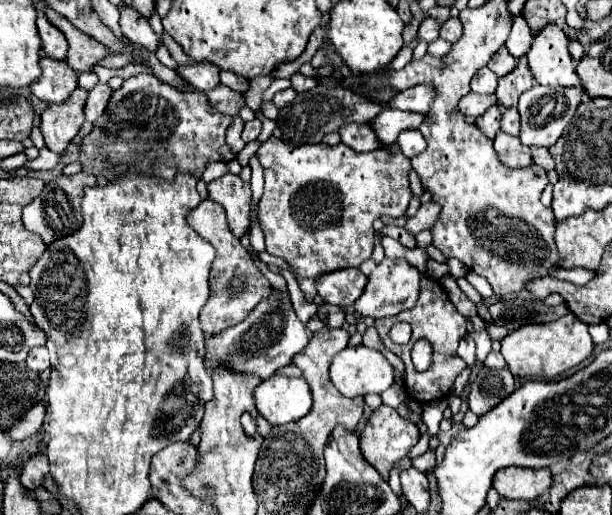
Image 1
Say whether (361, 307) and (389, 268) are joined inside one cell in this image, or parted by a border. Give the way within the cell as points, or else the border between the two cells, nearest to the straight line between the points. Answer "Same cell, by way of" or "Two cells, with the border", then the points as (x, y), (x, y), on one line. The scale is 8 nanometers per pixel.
Same cell, by way of (384, 292)

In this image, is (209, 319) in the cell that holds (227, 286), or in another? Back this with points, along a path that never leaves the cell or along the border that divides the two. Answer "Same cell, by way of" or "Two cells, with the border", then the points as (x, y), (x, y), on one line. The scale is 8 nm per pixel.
Same cell, by way of (217, 303)

